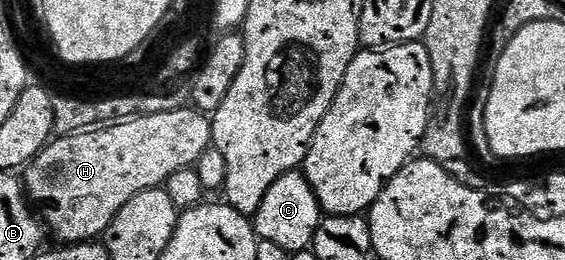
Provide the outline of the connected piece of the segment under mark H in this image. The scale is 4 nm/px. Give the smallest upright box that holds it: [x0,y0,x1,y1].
[23,108,213,243]

